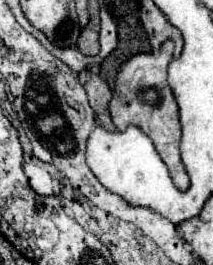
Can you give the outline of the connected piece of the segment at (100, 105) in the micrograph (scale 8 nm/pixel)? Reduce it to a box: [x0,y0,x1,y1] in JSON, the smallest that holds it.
[83,71,115,131]

